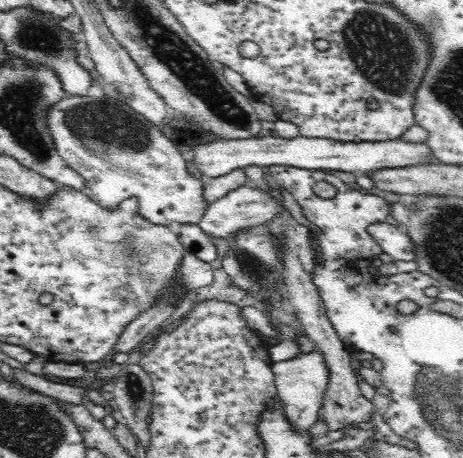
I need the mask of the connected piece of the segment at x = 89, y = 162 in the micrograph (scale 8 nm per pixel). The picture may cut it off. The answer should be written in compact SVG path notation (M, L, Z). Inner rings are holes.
M70 95L68 98L60 99L58 102L55 102L47 110L47 122L48 130L50 135L52 135L53 143L55 149L58 151L58 154L68 163L68 166L80 172L81 177L87 182L86 193L91 195L93 199L103 207L108 207L108 209L115 209L119 207L119 204L124 199L136 198L138 200L138 213L144 218L146 218L152 224L158 224L158 226L169 226L170 222L175 224L179 223L192 223L197 224L200 220L205 208L207 207L206 200L202 195L204 189L202 189L202 181L197 177L194 177L194 174L188 172L188 167L186 167L186 160L180 155L180 151L176 147L176 144L173 142L173 136L165 133L164 131L158 129L159 125L152 124L148 122L142 114L132 110L125 102L116 100L108 95L102 96L102 98L93 98L92 96L80 96L80 95Z

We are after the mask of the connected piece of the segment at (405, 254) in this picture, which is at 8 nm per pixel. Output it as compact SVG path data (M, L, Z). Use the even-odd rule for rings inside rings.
M370 224L367 233L377 242L383 254L392 260L412 261L412 241L406 233L391 224Z

